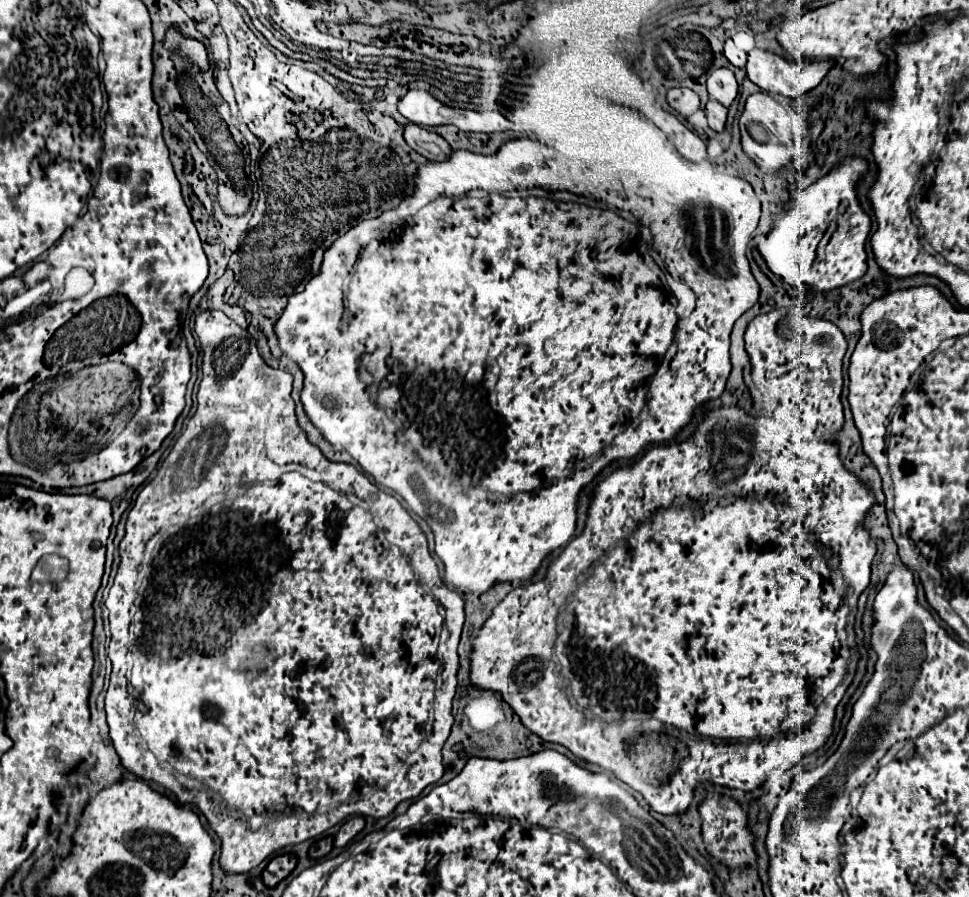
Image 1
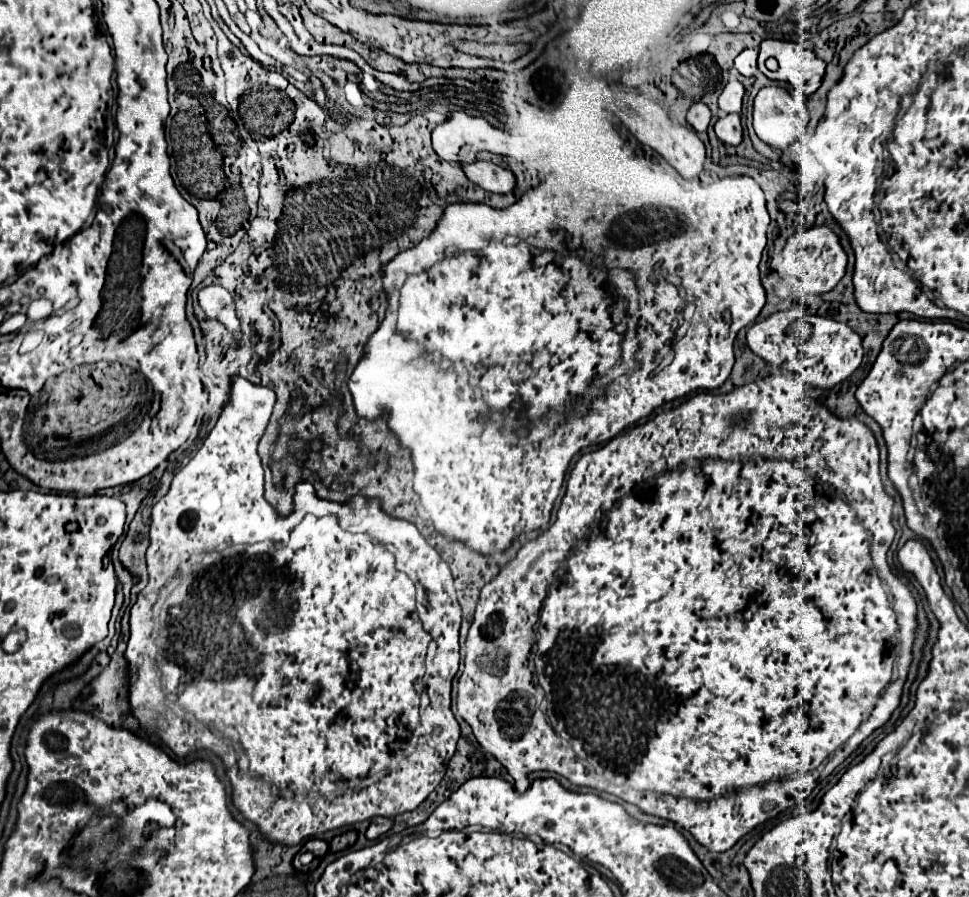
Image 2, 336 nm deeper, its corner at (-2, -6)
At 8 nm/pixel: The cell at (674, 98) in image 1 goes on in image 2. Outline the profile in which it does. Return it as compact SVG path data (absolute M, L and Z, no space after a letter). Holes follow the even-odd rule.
M702 101L692 103L690 109L688 109L688 123L690 123L696 131L706 131L706 127L708 127L708 123L710 123L710 117L712 117L712 113L710 113L710 109L708 109Z

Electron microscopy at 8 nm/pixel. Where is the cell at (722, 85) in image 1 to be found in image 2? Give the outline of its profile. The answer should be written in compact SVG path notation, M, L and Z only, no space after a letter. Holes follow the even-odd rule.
M732 79L726 83L722 95L718 97L718 107L724 113L740 113L742 109L742 97L744 97L744 87L738 79Z

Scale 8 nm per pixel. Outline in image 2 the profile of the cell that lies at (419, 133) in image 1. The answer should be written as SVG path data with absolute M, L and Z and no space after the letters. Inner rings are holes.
M474 161L474 163L464 163L460 167L468 179L472 179L476 185L480 185L486 191L510 193L514 189L516 183L514 175L500 165L488 161Z

